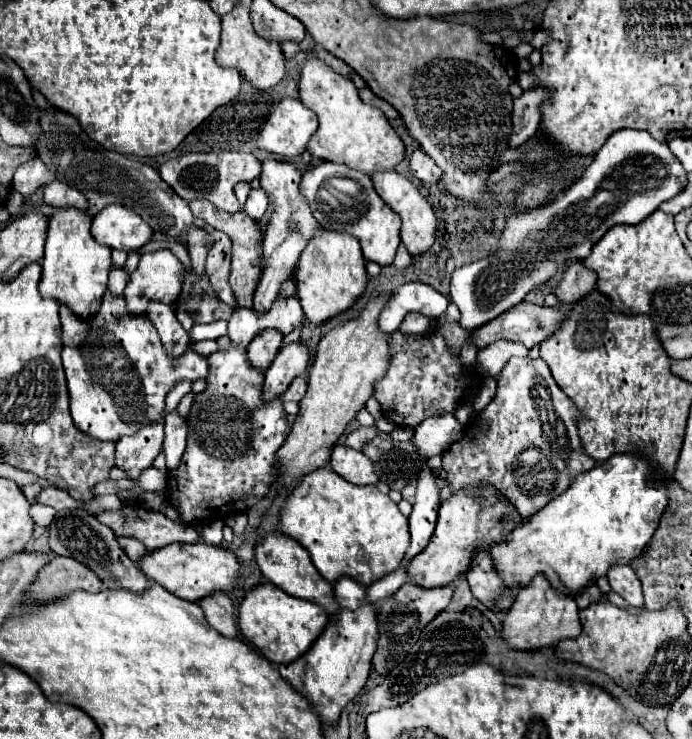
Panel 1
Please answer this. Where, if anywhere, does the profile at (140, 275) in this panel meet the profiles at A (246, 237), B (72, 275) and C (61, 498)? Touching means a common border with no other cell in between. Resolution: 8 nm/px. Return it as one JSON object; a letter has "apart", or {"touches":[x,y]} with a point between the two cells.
{"A":"apart","B":"apart","C":"apart"}

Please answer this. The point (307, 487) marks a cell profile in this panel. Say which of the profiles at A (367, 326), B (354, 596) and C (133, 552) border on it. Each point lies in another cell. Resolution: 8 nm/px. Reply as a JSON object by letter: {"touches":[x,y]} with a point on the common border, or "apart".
{"A":{"touches":[309,472]},"B":{"touches":[352,578]},"C":"apart"}

